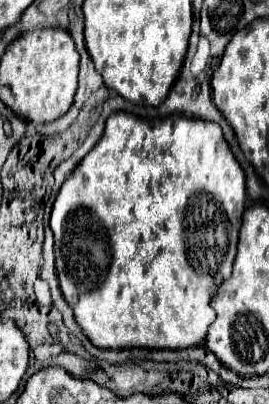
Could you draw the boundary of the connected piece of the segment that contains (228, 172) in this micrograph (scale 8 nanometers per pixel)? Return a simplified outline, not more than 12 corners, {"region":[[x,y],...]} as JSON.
{"region":[[113,112],[55,268],[97,348],[205,340],[245,174],[217,124]]}

